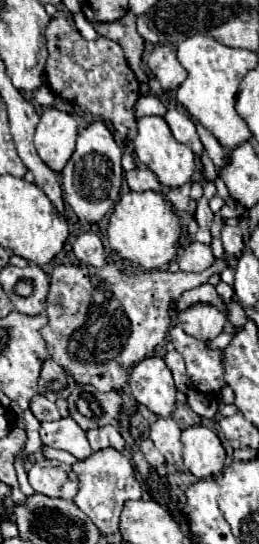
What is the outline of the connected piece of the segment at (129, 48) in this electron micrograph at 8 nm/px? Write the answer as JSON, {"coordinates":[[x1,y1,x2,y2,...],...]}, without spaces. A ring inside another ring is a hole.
{"coordinates":[[120,19,120,23,126,29,124,39,120,39,120,47,124,49,124,55,128,59,128,65,132,67,132,71,136,73,136,77,142,83,148,83,148,75,142,71,140,61,142,61,142,53,144,53,144,39,138,35,136,31,136,19]]}

